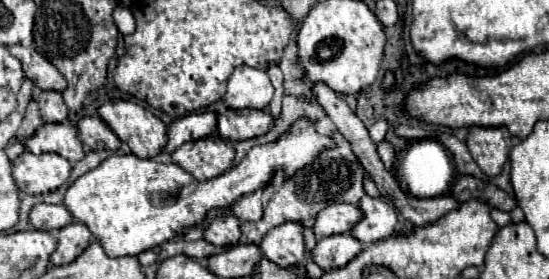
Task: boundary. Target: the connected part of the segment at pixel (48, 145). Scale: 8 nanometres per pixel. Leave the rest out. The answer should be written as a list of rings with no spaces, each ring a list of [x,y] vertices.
[[[54,123],[42,125],[30,137],[16,137],[26,151],[40,155],[40,153],[58,153],[70,163],[76,163],[84,157],[84,147],[76,137],[76,129],[70,123]]]

